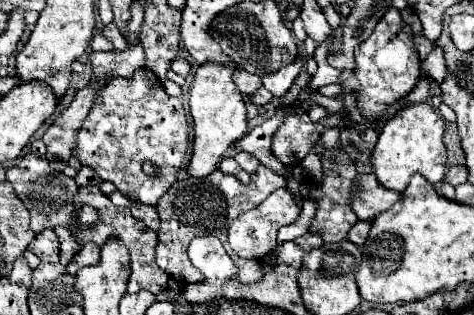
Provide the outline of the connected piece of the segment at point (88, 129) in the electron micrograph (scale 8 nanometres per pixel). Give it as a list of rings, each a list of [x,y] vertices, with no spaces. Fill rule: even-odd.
[[[139,68],[131,78],[113,78],[107,84],[107,90],[99,92],[89,116],[77,130],[73,156],[79,158],[81,164],[91,166],[101,180],[113,182],[121,194],[155,206],[177,180],[189,148],[189,122],[183,100],[167,96],[157,74]],[[143,160],[151,160],[159,166],[159,180],[143,174]]]

